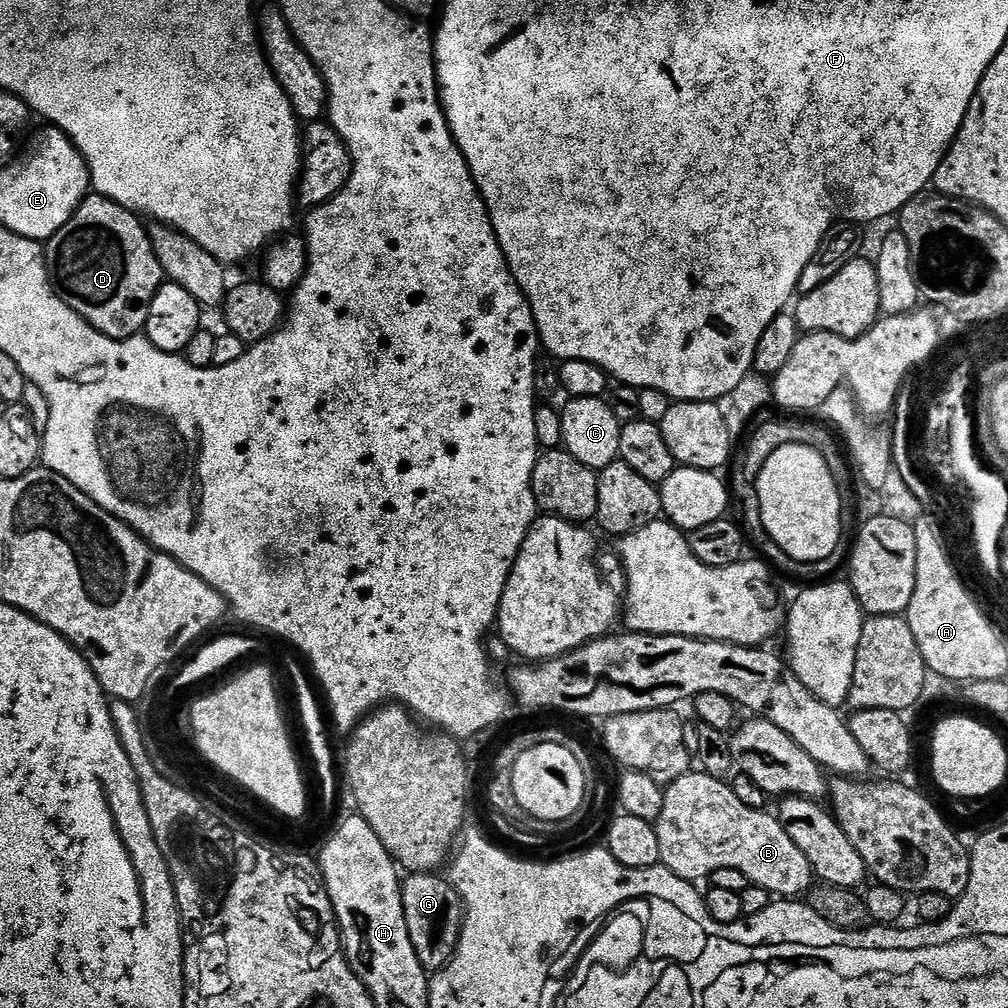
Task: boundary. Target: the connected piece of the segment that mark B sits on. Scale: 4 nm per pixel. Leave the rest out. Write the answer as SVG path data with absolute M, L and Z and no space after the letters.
M689 770L682 778L664 788L662 814L654 821L662 854L660 863L678 878L693 882L707 881L716 870L742 870L749 885L765 888L776 898L800 898L813 887L814 875L806 855L794 844L790 835L771 811L751 808L734 794L731 783L711 776L703 770Z

